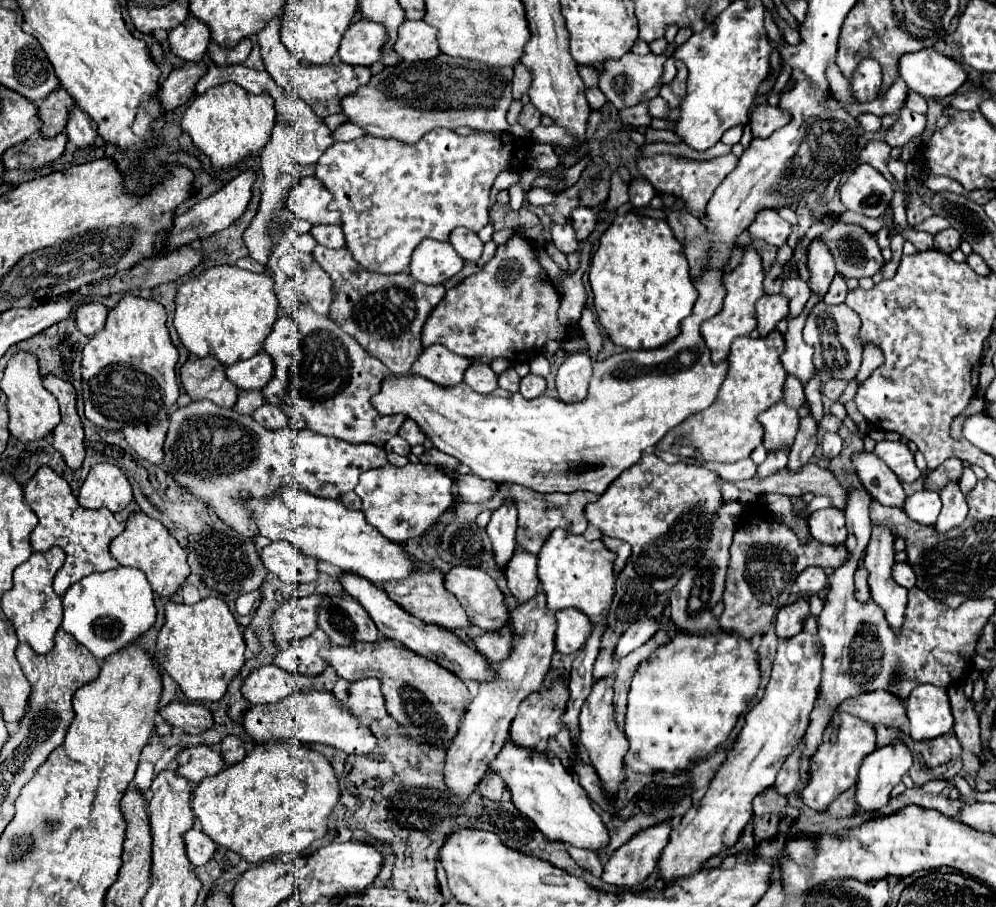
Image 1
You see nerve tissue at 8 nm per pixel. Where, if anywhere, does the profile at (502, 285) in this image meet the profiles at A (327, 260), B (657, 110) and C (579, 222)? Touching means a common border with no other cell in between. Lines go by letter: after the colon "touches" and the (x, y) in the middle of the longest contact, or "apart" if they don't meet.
A: touches (427, 318)
B: apart
C: apart

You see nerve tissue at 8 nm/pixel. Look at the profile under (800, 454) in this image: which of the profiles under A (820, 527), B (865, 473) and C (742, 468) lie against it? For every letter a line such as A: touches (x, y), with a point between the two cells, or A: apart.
A: apart
B: apart
C: apart

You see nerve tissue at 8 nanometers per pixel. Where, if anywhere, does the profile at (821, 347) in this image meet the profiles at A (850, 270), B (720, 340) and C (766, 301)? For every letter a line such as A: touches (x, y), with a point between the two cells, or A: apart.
A: apart
B: apart
C: apart

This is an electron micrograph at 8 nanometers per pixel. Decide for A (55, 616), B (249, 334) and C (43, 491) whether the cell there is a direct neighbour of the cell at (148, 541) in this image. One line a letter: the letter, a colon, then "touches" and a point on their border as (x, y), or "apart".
A: apart
B: apart
C: touches (111, 541)

